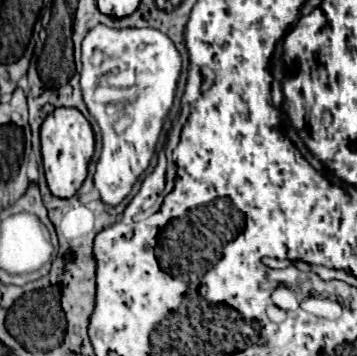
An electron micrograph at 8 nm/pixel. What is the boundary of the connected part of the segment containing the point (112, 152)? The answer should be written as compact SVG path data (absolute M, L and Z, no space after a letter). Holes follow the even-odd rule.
M96 25L82 41L82 75L80 75L80 89L84 95L84 103L90 111L90 115L98 121L102 129L102 155L96 165L94 175L94 187L100 191L100 199L106 205L118 205L132 189L136 179L146 171L154 147L164 123L166 113L170 111L176 95L176 81L180 77L182 59L172 41L164 33L152 27L124 27L114 29L106 25ZM132 67L136 71L136 99L130 101L122 111L124 115L132 117L132 123L122 131L114 131L116 115L106 115L104 105L94 103L92 95L94 89L100 85L100 77L106 73L112 73L116 69Z

